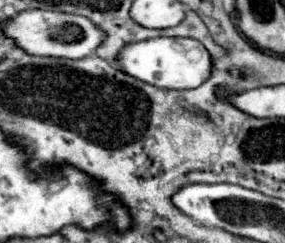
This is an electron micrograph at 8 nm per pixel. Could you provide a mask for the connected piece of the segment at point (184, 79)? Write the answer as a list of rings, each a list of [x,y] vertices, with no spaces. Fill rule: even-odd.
[[[152,38],[142,42],[130,42],[118,52],[116,64],[122,68],[122,72],[140,82],[174,90],[200,86],[200,82],[210,76],[212,68],[208,50],[204,50],[204,46],[192,38]]]

